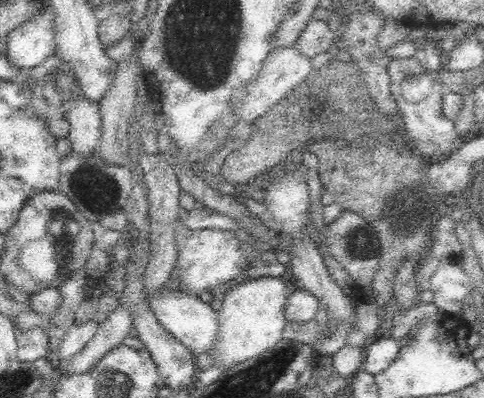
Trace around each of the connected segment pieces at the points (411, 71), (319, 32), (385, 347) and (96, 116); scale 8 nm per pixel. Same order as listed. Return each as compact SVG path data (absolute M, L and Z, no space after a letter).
M393 57L388 64L391 95L396 101L399 113L402 115L404 128L414 141L430 141L438 145L437 158L446 158L455 153L463 145L462 137L458 136L455 123L443 115L442 81L438 70L426 69L416 58Z
M312 19L300 33L295 46L304 56L312 58L338 46L338 34L328 29L327 21Z
M375 337L364 348L362 370L373 375L380 374L396 358L398 349L398 340L392 337Z
M87 98L64 100L66 120L69 122L68 140L74 154L90 156L98 146L101 137L101 118L98 102L90 102Z

